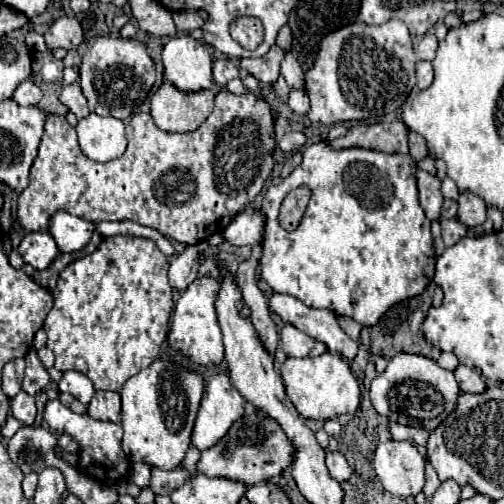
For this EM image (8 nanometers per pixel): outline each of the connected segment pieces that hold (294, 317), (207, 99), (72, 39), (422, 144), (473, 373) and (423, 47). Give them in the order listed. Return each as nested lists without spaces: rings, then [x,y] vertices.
[[[268,294],[270,310],[282,318],[282,322],[296,326],[298,330],[306,332],[310,338],[328,346],[328,352],[338,354],[346,360],[356,358],[358,342],[354,342],[344,330],[340,330],[336,314],[330,310],[314,310],[308,308],[294,296],[288,294]]]
[[[164,82],[152,96],[150,114],[158,128],[166,132],[196,130],[214,110],[214,92],[182,92],[170,82]]]
[[[58,18],[44,34],[48,50],[64,48],[64,50],[76,50],[84,42],[82,26],[76,18]]]
[[[410,132],[408,138],[410,138],[410,156],[412,156],[416,162],[420,162],[422,158],[426,158],[426,156],[428,156],[426,140],[420,138],[416,132]]]
[[[458,366],[454,370],[456,374],[456,380],[458,380],[458,386],[462,392],[470,392],[470,394],[482,394],[486,390],[486,382],[484,382],[484,376],[476,370],[476,368],[470,368],[470,366]]]
[[[428,32],[424,34],[418,44],[416,44],[416,58],[418,60],[434,60],[434,54],[436,54],[436,46],[438,46],[438,40],[434,36],[434,32]]]

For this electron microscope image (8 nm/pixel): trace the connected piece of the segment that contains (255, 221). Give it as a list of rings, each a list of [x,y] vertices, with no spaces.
[[[248,206],[224,228],[224,240],[234,246],[258,246],[260,238],[264,238],[264,214],[260,214],[260,208],[252,210]]]

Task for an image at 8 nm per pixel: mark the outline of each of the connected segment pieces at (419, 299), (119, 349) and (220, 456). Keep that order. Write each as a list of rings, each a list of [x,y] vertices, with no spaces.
[[[430,284],[426,288],[426,292],[422,296],[416,296],[416,298],[410,298],[410,300],[404,300],[400,302],[398,306],[390,308],[376,326],[372,328],[362,328],[362,346],[368,350],[368,340],[370,340],[370,350],[372,352],[378,352],[382,354],[384,358],[392,358],[400,352],[410,352],[410,354],[422,354],[422,356],[438,356],[438,348],[428,344],[426,338],[424,338],[424,332],[422,332],[422,322],[432,306],[432,296],[434,296],[434,284]]]
[[[128,234],[108,236],[92,254],[72,260],[58,276],[58,284],[52,292],[54,306],[44,322],[48,334],[46,346],[56,354],[56,370],[76,370],[86,374],[96,391],[119,391],[122,382],[156,360],[160,346],[168,336],[170,314],[174,310],[168,266],[168,258],[158,250],[154,240]]]
[[[256,412],[252,416],[244,416],[238,422],[234,422],[228,434],[220,442],[216,442],[216,446],[202,452],[198,472],[204,472],[210,478],[220,476],[254,486],[258,482],[278,476],[290,462],[292,462],[292,446],[286,440],[282,428],[266,414]]]

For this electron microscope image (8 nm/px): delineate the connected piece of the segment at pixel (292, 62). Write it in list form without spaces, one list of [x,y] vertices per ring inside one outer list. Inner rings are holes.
[[[286,52],[286,56],[284,56],[284,60],[280,64],[280,72],[286,78],[286,82],[288,82],[290,88],[304,88],[302,66],[298,64],[298,60],[290,52]]]

